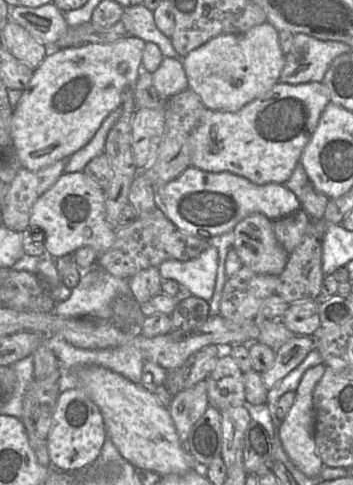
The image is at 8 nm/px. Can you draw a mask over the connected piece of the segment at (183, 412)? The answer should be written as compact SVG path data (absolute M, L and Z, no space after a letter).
M201 380L193 387L183 389L173 396L169 413L183 445L186 446L191 428L208 406L206 380Z

